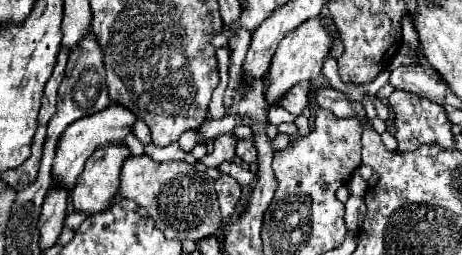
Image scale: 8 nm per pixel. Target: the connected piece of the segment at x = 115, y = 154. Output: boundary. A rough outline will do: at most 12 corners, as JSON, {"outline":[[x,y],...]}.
{"outline":[[125,145],[97,149],[71,189],[75,211],[93,217],[113,203]]}

